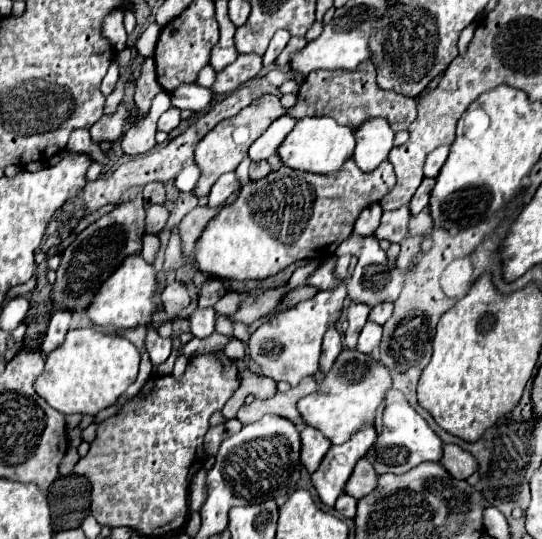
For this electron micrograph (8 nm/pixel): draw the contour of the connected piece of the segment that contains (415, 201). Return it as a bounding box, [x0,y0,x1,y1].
[410,179,434,215]

